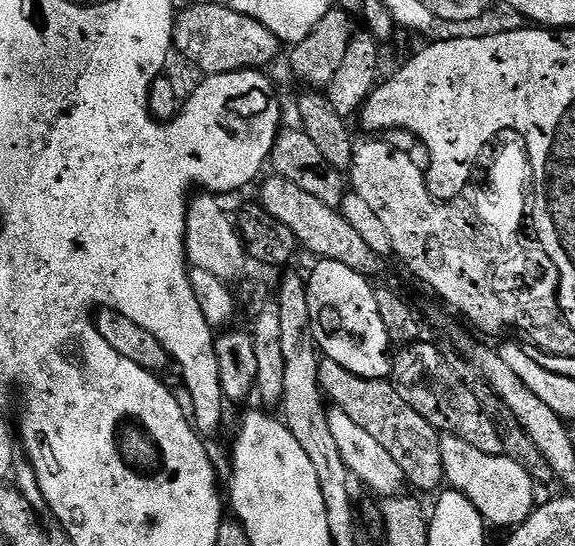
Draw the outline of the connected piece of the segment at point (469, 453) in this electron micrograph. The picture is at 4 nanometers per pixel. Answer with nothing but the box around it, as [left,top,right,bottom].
[440,433,536,528]

